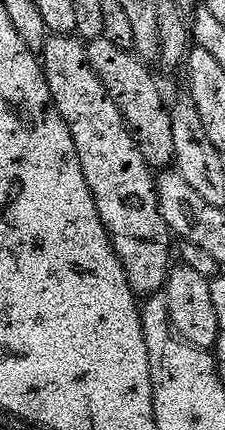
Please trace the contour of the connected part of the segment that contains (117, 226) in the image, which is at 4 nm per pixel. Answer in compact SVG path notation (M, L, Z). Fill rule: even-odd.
M53 33L45 37L42 68L46 83L50 87L52 105L56 112L62 115L62 119L70 131L70 139L74 139L74 151L78 155L78 163L82 167L86 187L94 199L94 207L102 219L104 229L108 232L110 243L126 271L132 292L143 295L143 293L152 293L155 289L156 292L163 290L164 280L168 278L170 268L170 260L168 261L170 234L162 219L162 211L158 211L154 173L140 153L133 130L129 129L124 122L120 109L112 102L111 95L102 87L98 75L94 75L88 62L85 42L77 36L67 33Z

